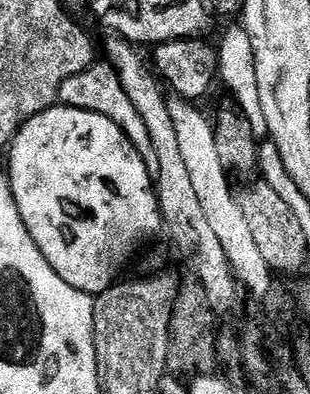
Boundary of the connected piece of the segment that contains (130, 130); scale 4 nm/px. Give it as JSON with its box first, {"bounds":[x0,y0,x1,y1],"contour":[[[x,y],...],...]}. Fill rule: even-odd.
{"bounds":[58,61,160,177],"contour":[[[95,61],[84,73],[76,73],[60,85],[58,103],[64,107],[72,109],[84,109],[92,113],[100,113],[112,121],[128,137],[130,144],[140,153],[144,165],[148,169],[151,177],[160,173],[160,165],[156,161],[156,149],[152,149],[152,137],[148,137],[148,129],[144,125],[144,120],[140,118],[140,113],[136,113],[134,106],[128,101],[124,89],[120,85],[120,77],[116,77],[114,68],[105,61]]]}

